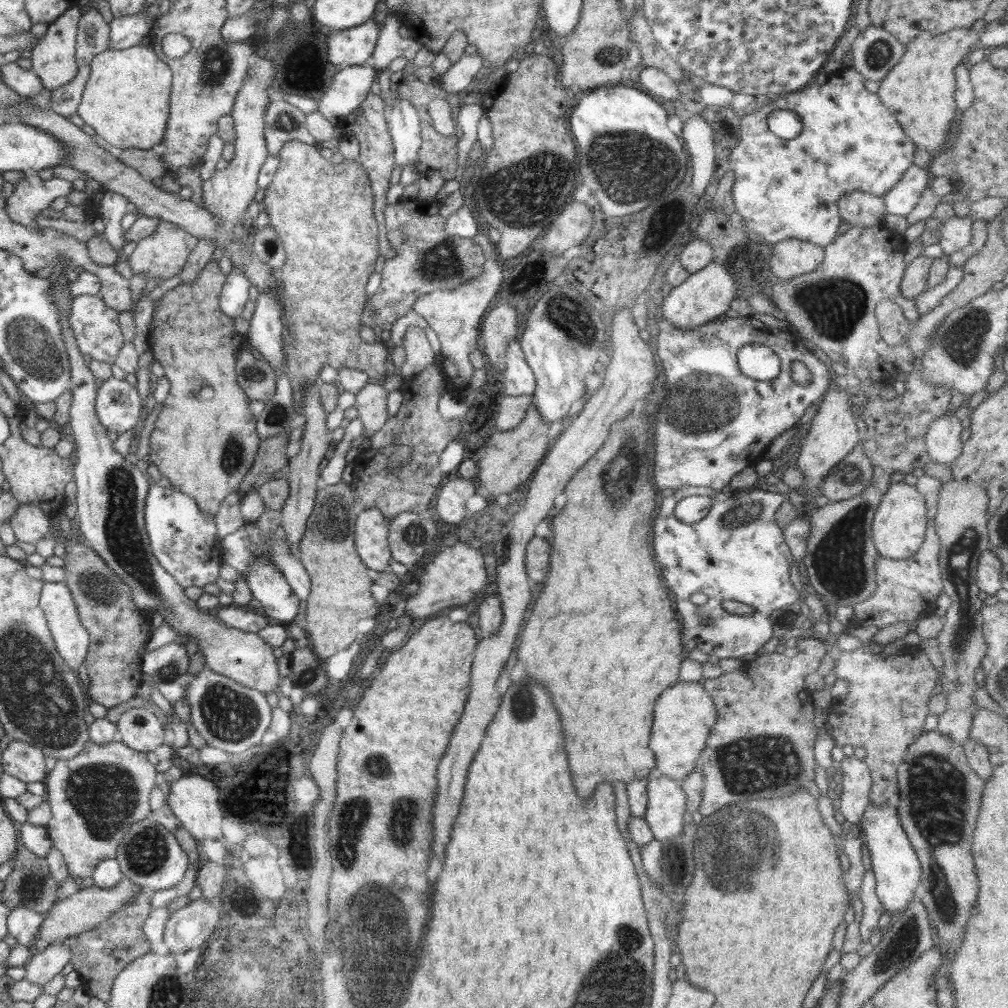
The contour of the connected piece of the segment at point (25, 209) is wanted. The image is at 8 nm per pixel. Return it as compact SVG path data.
M38 176L25 177L16 182L12 194L6 198L6 213L12 221L28 228L37 228L34 217L52 205L56 198L67 198L74 188L73 183L62 178L41 180Z

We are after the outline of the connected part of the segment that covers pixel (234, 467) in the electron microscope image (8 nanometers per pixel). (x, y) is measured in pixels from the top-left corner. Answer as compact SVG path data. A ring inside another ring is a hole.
M211 259L211 261L207 262L206 266L204 266L204 269L200 271L200 275L198 275L198 279L196 279L196 281L192 281L192 283L188 283L188 285L186 285L186 283L180 283L176 286L176 288L174 288L174 290L168 291L168 293L166 293L162 299L156 301L156 305L154 305L156 311L153 312L153 319L151 321L151 336L149 341L149 348L152 351L155 360L162 365L165 376L168 379L168 382L170 382L169 395L163 402L164 406L162 407L160 414L158 414L158 420L156 420L156 424L154 424L154 428L149 438L149 456L152 460L151 463L158 466L160 474L164 478L168 478L168 480L170 480L172 487L178 489L184 494L187 494L188 496L191 496L196 501L200 510L210 512L211 514L214 514L214 516L218 512L218 507L221 505L221 502L231 492L234 492L239 488L241 482L246 476L246 473L252 468L261 441L255 427L257 418L252 415L249 407L252 400L244 394L242 387L237 381L237 358L241 351L244 350L244 347L248 344L248 338L247 335L240 334L237 331L236 326L234 326L234 318L226 316L221 311L221 306L219 305L219 294L222 292L226 280L227 276L220 269L218 261Z

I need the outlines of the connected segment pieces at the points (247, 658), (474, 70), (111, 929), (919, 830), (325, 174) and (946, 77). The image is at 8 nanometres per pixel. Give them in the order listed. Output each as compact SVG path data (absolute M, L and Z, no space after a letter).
M63 254L50 264L52 273L50 280L54 282L51 289L53 301L59 310L59 321L63 332L63 341L67 346L67 353L70 359L71 366L71 393L72 404L70 409L70 421L65 427L65 432L69 434L72 441L75 442L74 452L74 466L73 466L73 482L77 486L77 513L75 516L78 530L82 534L83 542L89 546L96 554L99 554L104 562L120 577L120 580L130 587L132 602L140 611L145 614L160 615L179 634L180 637L198 641L198 651L204 655L205 668L216 672L220 675L225 675L227 678L241 683L242 686L258 690L266 696L268 693L276 693L280 688L282 678L278 672L278 665L274 650L268 645L257 633L246 633L242 630L231 628L227 626L218 617L210 615L209 613L200 609L196 602L188 599L184 593L184 587L180 586L176 579L164 570L156 557L150 550L150 543L148 533L145 529L145 500L149 491L147 474L142 472L132 457L122 455L117 450L114 450L113 441L108 437L109 432L100 424L98 417L96 417L95 398L97 395L96 377L89 369L84 361L84 354L82 354L76 346L73 328L69 325L67 319L70 314L72 299L74 296L69 294L70 279L66 272L72 270L68 265L67 260L63 258Z
M479 54L462 55L444 74L437 76L441 89L465 94L483 66L484 59Z
M141 889L131 902L118 909L106 922L63 941L63 944L71 950L70 962L81 976L86 992L107 1004L117 974L135 958L152 951L151 944L143 931L145 920L152 910L150 892L147 889Z
M933 729L917 736L914 744L908 748L906 758L897 768L896 792L900 796L897 812L910 844L919 858L922 871L915 895L924 903L931 926L936 930L936 940L948 952L962 944L966 923L978 897L978 877L971 844L985 782L993 773L993 764L988 759L987 748L974 739L968 738L963 748L960 748L950 737Z
M290 140L284 144L284 147L280 149L278 156L280 158L280 165L272 183L265 189L264 195L264 207L266 207L266 213L270 217L270 222L273 229L277 232L278 238L282 243L285 250L285 263L277 271L278 279L282 282L283 286L283 304L284 304L284 326L287 328L287 334L283 337L283 350L285 352L285 363L287 364L287 370L290 374L292 383L294 384L293 398L295 400L294 414L298 414L303 418L304 410L301 410L303 406L303 390L306 387L314 386L320 382L318 373L320 369L328 364L332 368L339 370L340 367L348 367L351 369L361 370L365 372L371 381L381 382L388 374L389 368L391 368L390 362L390 348L387 344L383 343L379 339L375 343L366 343L362 341L360 337L360 320L362 318L365 304L367 303L368 294L365 292L366 284L370 279L371 274L374 273L374 267L376 257L379 254L379 242L378 231L379 226L377 220L374 217L374 198L373 190L371 189L371 182L366 170L360 165L359 160L347 160L344 158L344 162L340 160L326 160L319 152L320 150L314 145L308 145L298 140Z
M986 24L986 28L980 31L972 28L952 29L937 35L922 31L905 46L900 62L880 81L877 91L879 99L897 118L902 131L912 140L915 148L935 155L948 146L946 137L952 121L958 116L954 98L955 66L977 46L981 33L990 27Z

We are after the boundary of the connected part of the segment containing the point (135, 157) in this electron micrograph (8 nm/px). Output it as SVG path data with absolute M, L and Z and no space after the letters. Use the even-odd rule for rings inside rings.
M154 146L149 150L127 149L115 151L115 155L126 166L136 170L144 180L150 182L160 181L167 176L166 164L162 162L164 146Z

